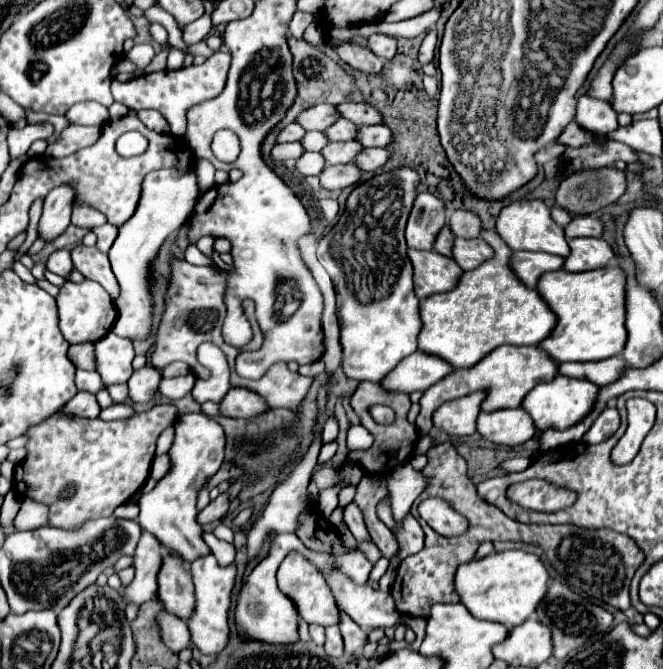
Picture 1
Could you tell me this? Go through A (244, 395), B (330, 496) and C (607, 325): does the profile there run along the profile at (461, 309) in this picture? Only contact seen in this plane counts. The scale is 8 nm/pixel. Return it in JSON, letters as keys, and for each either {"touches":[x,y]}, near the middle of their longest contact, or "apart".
{"A":"apart","B":"apart","C":{"touches":[552,312]}}

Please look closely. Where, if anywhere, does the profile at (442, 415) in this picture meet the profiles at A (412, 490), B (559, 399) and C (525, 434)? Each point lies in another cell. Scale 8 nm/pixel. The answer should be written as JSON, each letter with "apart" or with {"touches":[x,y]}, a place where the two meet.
{"A":"apart","B":"apart","C":{"touches":[477,422]}}

